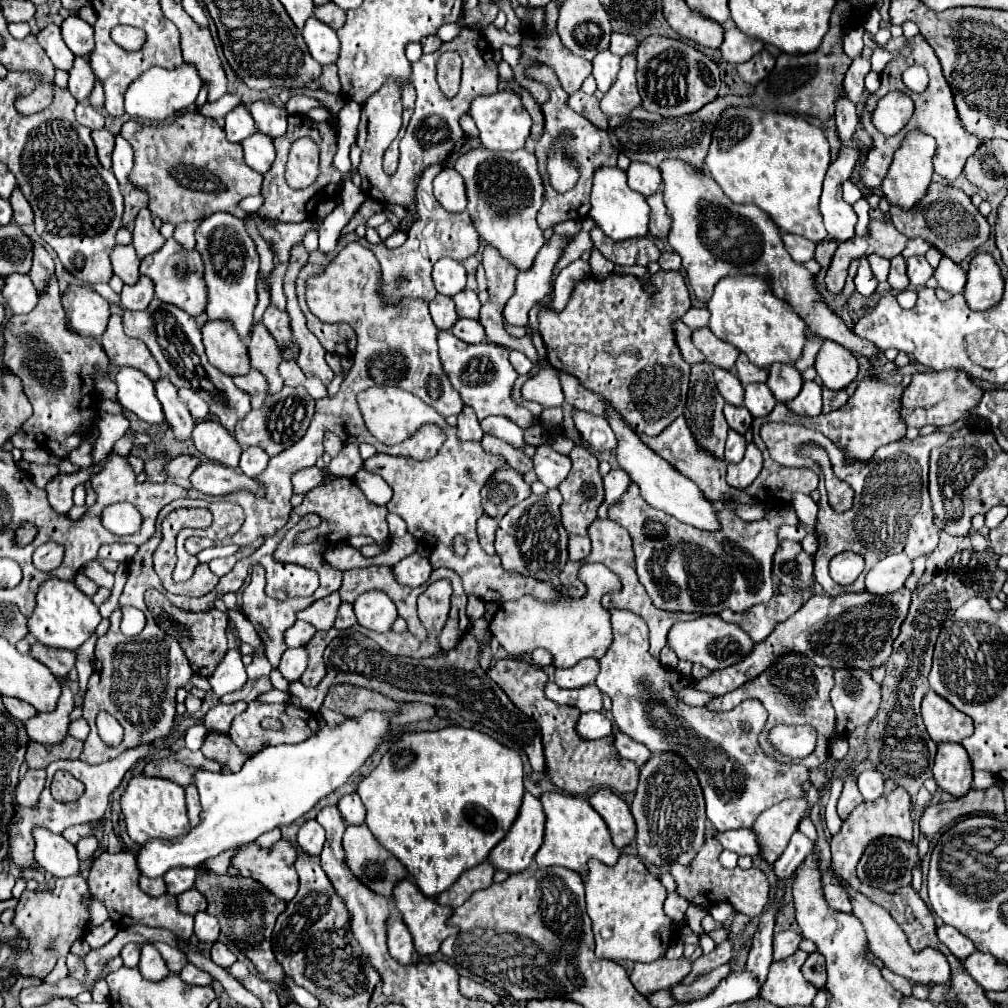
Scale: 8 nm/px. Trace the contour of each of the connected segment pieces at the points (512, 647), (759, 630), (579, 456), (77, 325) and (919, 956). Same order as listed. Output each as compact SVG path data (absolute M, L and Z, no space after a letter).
M587 592L582 598L565 597L554 604L539 602L532 596L506 602L495 612L489 630L501 642L501 646L517 656L533 652L535 648L547 648L555 656L557 668L571 668L583 658L601 658L611 646L611 622L609 612L600 603L601 596Z
M789 590L789 592L775 592L769 602L757 604L747 612L733 614L733 610L723 610L719 616L723 620L739 624L753 638L753 642L763 642L773 632L777 622L785 622L801 606L803 594L797 590Z
M575 446L569 452L571 464L573 468L581 468L583 470L583 478L577 474L579 470L569 472L569 478L559 486L559 492L563 496L563 504L561 504L561 514L563 514L563 526L569 534L577 534L577 536L587 536L587 530L591 526L591 522L597 518L597 510L605 500L605 492L603 492L603 480L601 474L597 470L597 458L591 454L591 450L585 450L583 446Z
M69 286L63 294L63 308L69 326L77 334L99 338L109 322L109 302L87 286Z
M837 880L837 882L841 886L849 888L849 894L851 894L851 900L853 900L853 912L861 920L861 924L863 924L863 928L867 932L869 948L871 948L871 952L875 956L879 956L883 960L883 964L889 970L893 970L899 976L905 976L907 980L913 980L915 984L929 984L929 982L931 984L943 984L943 982L949 982L951 970L949 970L949 962L947 962L947 958L943 956L941 950L937 950L937 948L925 948L921 952L913 952L913 948L907 942L905 932L899 928L899 924L891 918L889 912L885 912L881 906L873 904L863 894L855 892L847 882L843 882L843 880Z

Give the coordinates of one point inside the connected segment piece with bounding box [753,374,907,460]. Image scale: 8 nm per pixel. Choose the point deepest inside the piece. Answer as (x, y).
(870, 419)

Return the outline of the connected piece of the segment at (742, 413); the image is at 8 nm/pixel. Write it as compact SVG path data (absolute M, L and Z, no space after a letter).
M727 404L725 406L725 418L727 418L727 424L739 434L745 434L753 422L753 416L749 414L749 410L745 410L745 406Z

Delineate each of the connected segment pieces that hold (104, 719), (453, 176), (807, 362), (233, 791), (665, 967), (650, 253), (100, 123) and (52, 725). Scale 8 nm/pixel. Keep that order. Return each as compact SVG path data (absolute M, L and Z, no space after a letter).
M100 712L96 725L99 736L107 746L116 747L121 743L123 737L113 737L124 733L123 727L114 716L107 712Z
M445 166L435 182L435 198L439 200L439 204L449 210L449 212L463 212L467 206L467 192L465 192L465 182L461 178L461 174L455 172L453 166Z
M821 340L816 342L807 342L807 346L803 348L803 354L801 354L801 358L799 358L799 362L795 362L795 368L797 368L799 372L803 372L803 370L807 370L809 366L813 366L815 356L817 356L817 352L819 352L821 345Z
M365 710L361 716L347 718L337 726L329 726L323 716L319 716L319 730L313 734L309 740L299 742L299 744L279 744L279 746L267 746L261 752L253 754L245 766L239 772L229 772L229 774L215 774L215 772L205 772L199 770L195 772L195 786L201 796L201 822L189 830L187 836L179 836L173 840L151 840L145 846L141 846L137 854L137 866L141 874L149 878L163 876L171 868L181 868L181 866L199 866L207 858L213 858L225 850L237 848L255 842L257 838L273 828L287 826L307 814L321 798L327 794L335 792L339 786L343 786L351 774L355 774L365 760L385 742L385 736L391 730L391 712L379 712L379 710Z
M659 958L657 962L651 964L635 964L631 982L643 996L649 996L661 988L669 988L681 982L689 974L689 968L691 968L689 958L679 960Z
M599 228L591 230L590 237L594 248L597 248L607 259L621 266L633 266L633 264L647 266L661 256L659 248L649 238L631 238L616 242Z
M81 102L77 104L75 108L75 114L77 114L77 122L91 128L91 130L97 130L97 128L103 128L105 126L105 118L101 112L97 112L95 108L91 108L89 102Z
M63 682L61 684L61 698L53 712L43 712L27 722L23 722L27 736L41 744L57 744L61 738L67 736L69 730L69 714L73 710L73 690Z

